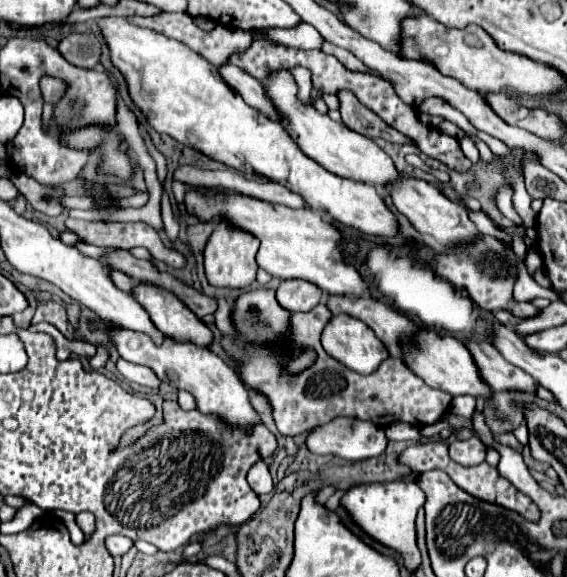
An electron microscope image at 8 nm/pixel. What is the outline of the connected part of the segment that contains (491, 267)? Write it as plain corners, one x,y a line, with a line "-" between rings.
481,236
481,240
477,240
477,244
469,244
467,248
455,248
449,250
445,254
441,254
437,258
437,274
443,276
447,282
451,282
455,288
463,290
477,306
485,308
485,310
511,310
513,316
521,316
521,318
529,318
537,314
537,308
529,302
521,302
515,304
511,298
511,290
515,284
515,262
519,258
515,256
515,252
507,252
501,244
499,238
495,236

